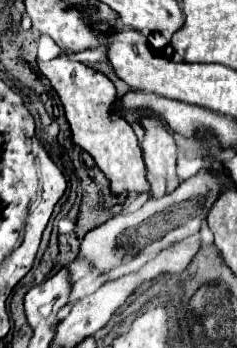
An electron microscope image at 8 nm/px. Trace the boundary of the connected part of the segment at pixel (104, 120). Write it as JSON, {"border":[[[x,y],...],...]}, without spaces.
{"border":[[[61,54],[49,62],[39,62],[39,70],[51,82],[51,86],[55,88],[63,104],[65,116],[71,126],[73,144],[81,146],[85,152],[93,156],[97,168],[109,180],[111,194],[121,196],[131,192],[139,192],[139,194],[149,192],[151,186],[147,180],[137,136],[133,128],[117,114],[117,110],[113,110],[113,102],[115,102],[113,82],[101,72],[87,68],[85,64],[69,60],[67,54]]]}

